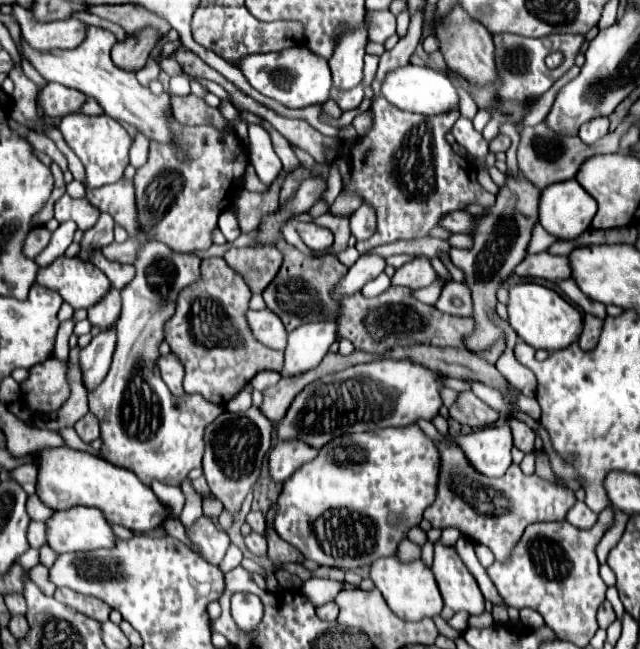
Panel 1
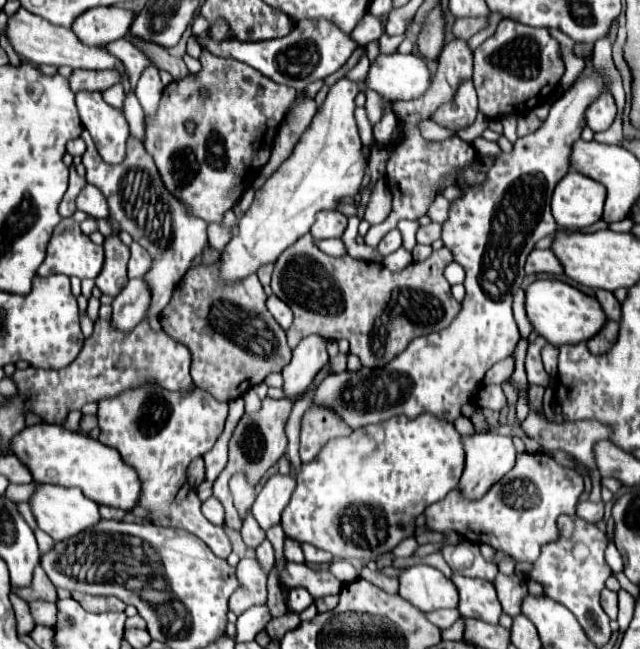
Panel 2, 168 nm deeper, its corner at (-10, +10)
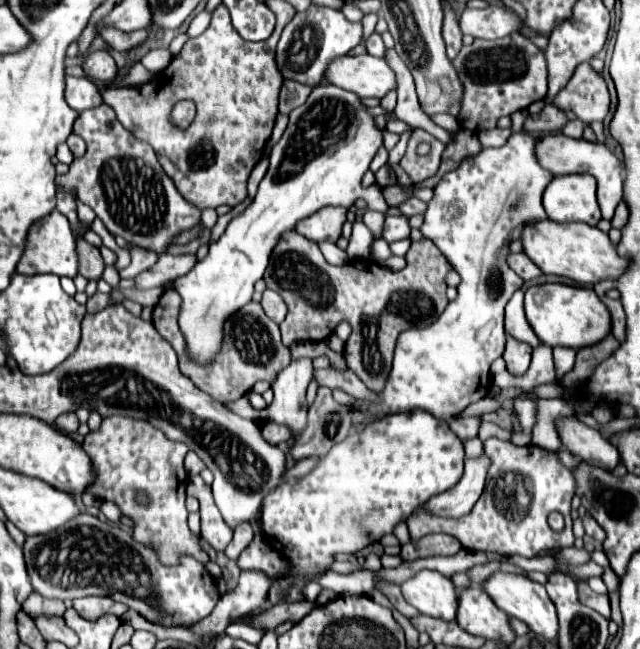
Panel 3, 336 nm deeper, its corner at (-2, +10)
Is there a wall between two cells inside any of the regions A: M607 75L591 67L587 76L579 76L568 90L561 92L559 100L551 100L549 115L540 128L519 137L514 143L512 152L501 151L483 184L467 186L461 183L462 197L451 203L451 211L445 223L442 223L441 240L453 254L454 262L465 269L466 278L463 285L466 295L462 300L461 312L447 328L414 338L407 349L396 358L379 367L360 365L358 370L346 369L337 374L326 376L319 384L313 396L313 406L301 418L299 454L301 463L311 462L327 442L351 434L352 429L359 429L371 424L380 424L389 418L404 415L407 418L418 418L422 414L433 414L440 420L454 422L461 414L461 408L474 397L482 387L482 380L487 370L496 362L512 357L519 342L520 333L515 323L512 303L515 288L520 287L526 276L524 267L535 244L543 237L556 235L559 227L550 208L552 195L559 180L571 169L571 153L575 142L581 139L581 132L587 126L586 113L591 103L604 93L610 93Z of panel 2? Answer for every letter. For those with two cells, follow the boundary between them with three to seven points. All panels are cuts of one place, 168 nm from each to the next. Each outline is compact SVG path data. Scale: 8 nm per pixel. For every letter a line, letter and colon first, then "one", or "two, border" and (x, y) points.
A: two, border (313, 406), (317, 405), (330, 409), (351, 429)

